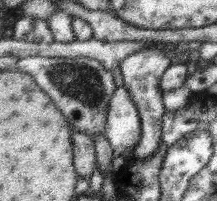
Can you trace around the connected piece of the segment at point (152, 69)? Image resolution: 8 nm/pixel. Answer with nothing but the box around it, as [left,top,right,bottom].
[120,49,171,160]

